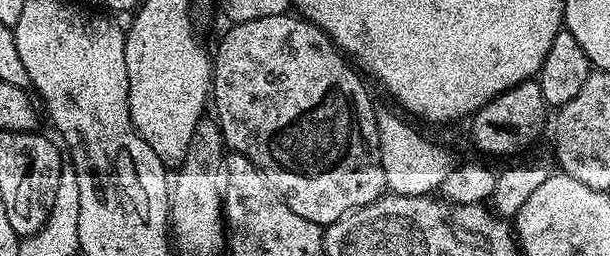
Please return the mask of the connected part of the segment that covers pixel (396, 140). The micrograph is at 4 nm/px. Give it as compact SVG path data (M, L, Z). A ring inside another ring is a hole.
M376 111L375 121L381 166L385 166L387 192L396 196L429 196L438 193L445 178L449 177L457 164L450 150L421 136L411 125L391 112Z

